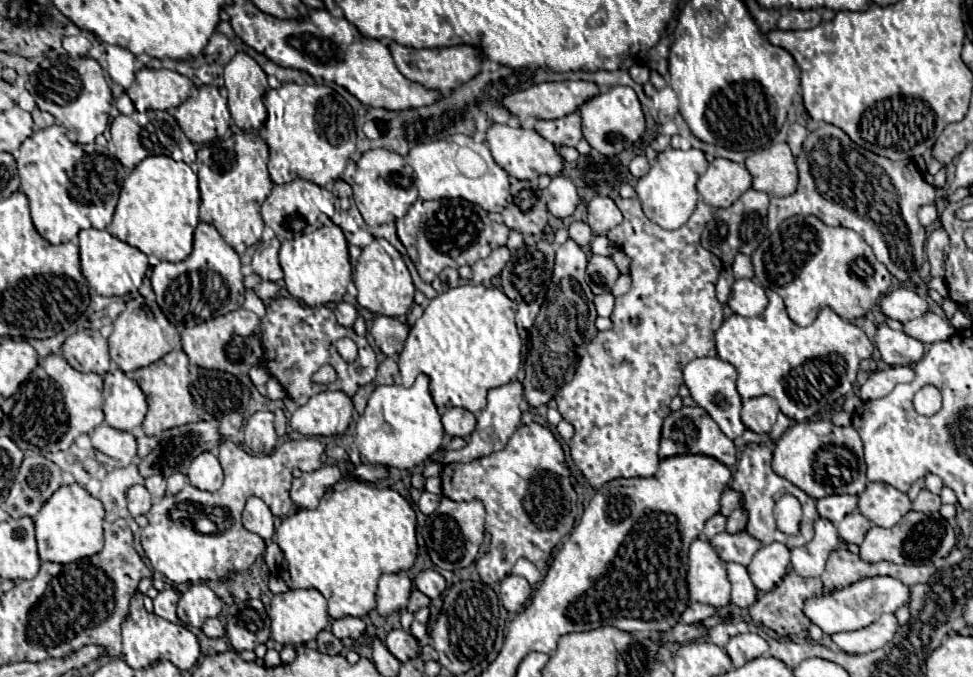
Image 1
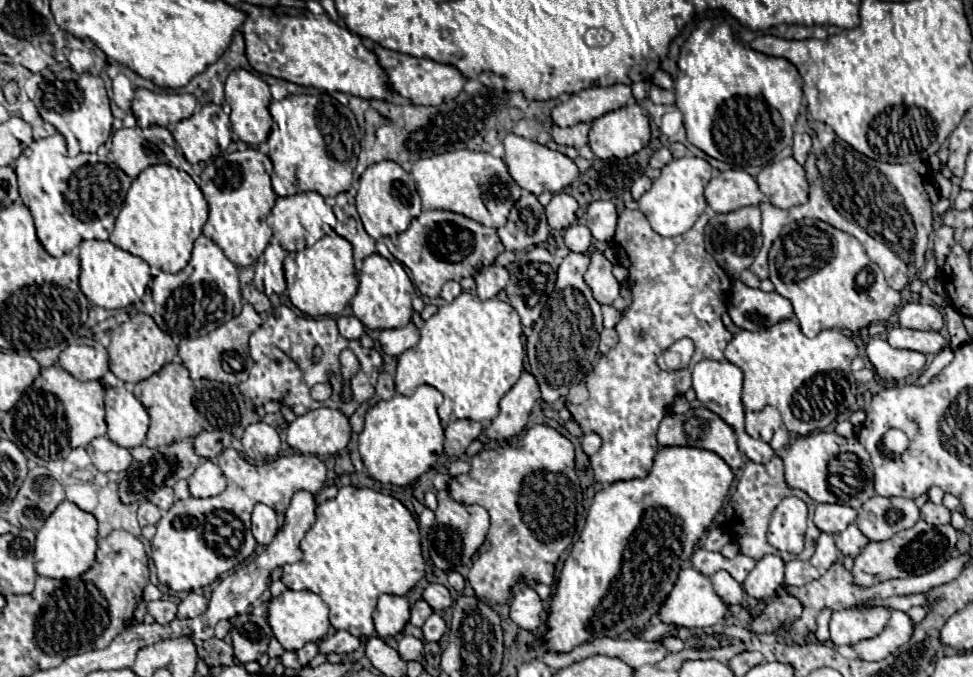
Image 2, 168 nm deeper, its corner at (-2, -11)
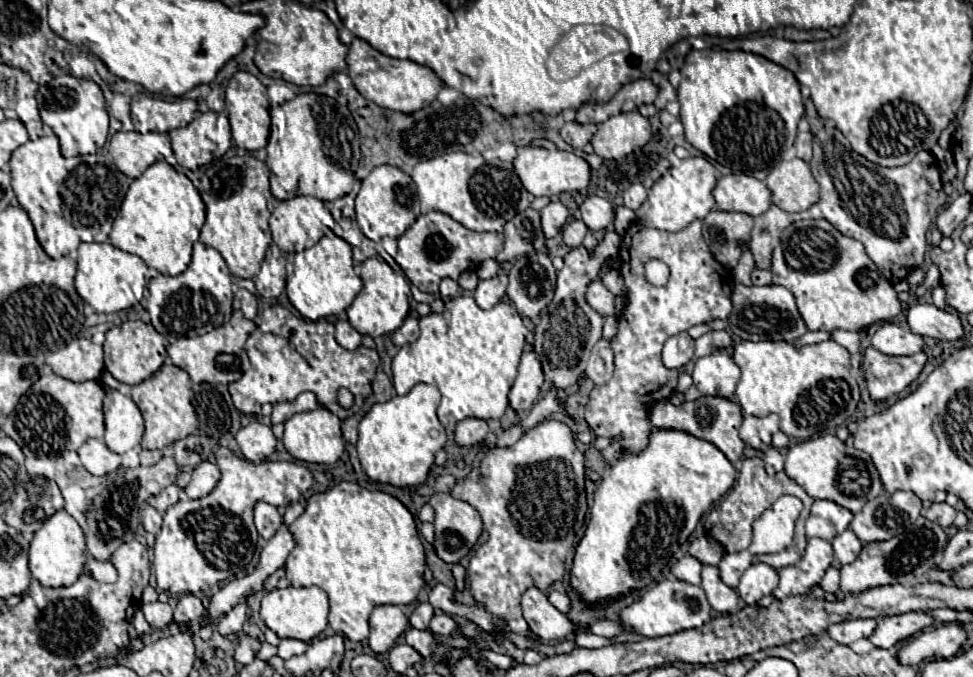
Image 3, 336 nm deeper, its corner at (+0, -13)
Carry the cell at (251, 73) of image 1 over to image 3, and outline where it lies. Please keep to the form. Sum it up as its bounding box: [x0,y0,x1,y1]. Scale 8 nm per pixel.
[226,72,270,152]

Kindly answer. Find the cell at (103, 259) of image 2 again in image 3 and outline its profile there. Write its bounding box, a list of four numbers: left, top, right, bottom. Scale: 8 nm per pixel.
[76,242,148,312]

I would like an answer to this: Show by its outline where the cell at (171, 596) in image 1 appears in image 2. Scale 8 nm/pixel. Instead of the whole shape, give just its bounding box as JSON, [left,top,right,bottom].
[148,600,176,624]

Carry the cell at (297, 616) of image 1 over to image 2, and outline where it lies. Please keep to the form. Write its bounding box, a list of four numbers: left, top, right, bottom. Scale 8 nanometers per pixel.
[268,590,330,650]

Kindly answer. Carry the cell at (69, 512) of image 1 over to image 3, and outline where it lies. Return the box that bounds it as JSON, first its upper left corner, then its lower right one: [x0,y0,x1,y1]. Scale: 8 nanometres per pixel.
[28,510,86,586]

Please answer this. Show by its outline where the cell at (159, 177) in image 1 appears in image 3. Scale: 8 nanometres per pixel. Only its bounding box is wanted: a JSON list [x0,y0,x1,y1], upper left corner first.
[110,162,206,276]

